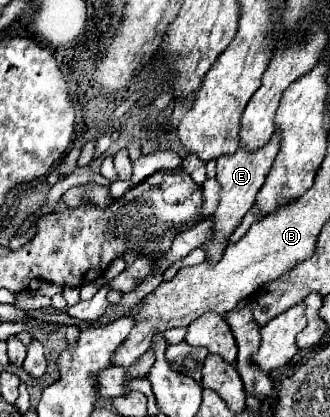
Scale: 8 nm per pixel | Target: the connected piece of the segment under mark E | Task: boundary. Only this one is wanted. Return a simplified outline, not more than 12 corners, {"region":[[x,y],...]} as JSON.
{"region":[[276,134],[256,156],[216,160],[220,200],[204,242],[216,264],[252,208],[278,152]]}

